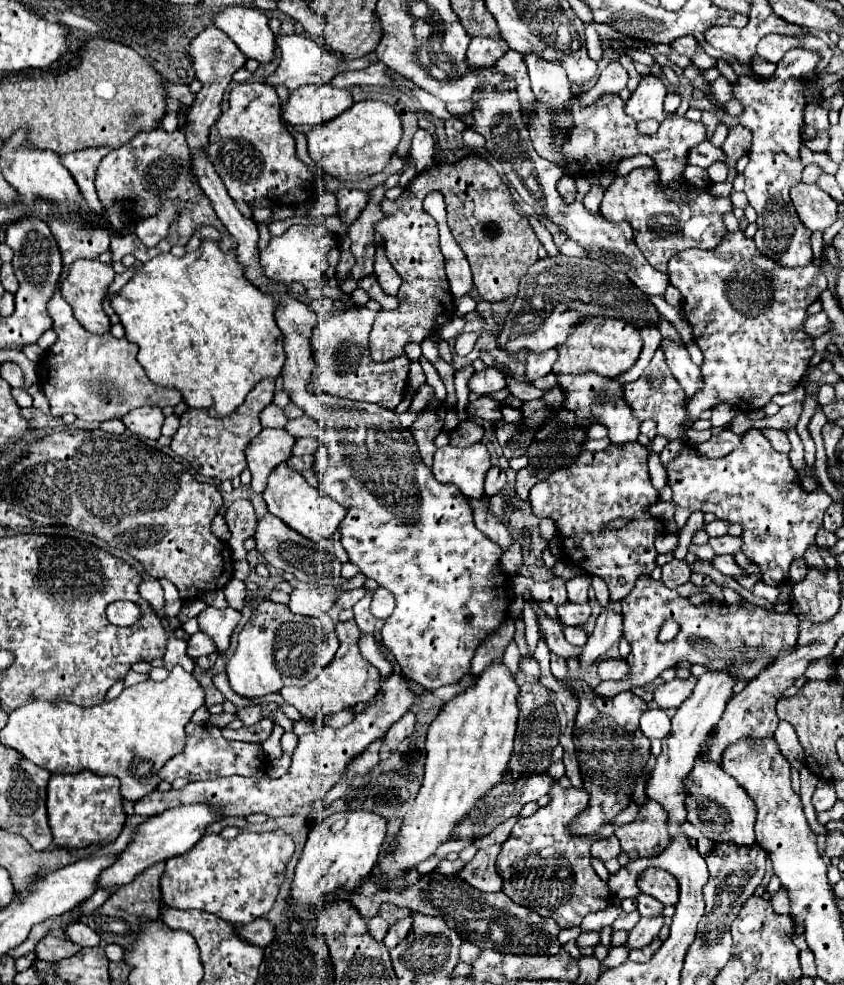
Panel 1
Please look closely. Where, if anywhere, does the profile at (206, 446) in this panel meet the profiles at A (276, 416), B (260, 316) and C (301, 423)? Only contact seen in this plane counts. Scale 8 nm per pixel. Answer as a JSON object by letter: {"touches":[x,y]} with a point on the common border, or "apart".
{"A":{"touches":[260,413]},"B":{"touches":[236,409]},"C":"apart"}

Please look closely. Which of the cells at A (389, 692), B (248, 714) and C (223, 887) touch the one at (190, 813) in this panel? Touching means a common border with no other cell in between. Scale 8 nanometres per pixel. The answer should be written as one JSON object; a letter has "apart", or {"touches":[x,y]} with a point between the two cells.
{"A":{"touches":[183,804]},"B":"apart","C":{"touches":[186,852]}}

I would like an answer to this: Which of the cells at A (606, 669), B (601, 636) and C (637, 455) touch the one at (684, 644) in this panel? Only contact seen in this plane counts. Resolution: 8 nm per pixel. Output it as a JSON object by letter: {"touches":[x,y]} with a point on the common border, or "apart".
{"A":{"touches":[620,679]},"B":{"touches":[622,624]},"C":{"touches":[634,585]}}

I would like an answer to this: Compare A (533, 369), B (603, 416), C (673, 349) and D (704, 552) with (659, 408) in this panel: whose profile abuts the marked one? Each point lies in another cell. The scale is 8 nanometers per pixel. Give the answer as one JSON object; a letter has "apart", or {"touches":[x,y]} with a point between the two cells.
{"A":"apart","B":{"touches":[624,397]},"C":{"touches":[672,373]},"D":"apart"}

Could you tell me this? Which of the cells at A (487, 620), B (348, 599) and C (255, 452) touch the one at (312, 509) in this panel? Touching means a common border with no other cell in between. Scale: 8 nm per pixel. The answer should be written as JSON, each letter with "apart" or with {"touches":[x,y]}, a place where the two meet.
{"A":{"touches":[336,502]},"B":"apart","C":{"touches":[269,474]}}

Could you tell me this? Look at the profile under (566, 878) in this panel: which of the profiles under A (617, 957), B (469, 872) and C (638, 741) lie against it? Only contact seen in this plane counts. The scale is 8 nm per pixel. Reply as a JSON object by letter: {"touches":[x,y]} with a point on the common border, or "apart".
{"A":"apart","B":{"touches":[497,870]},"C":{"touches":[579,814]}}

